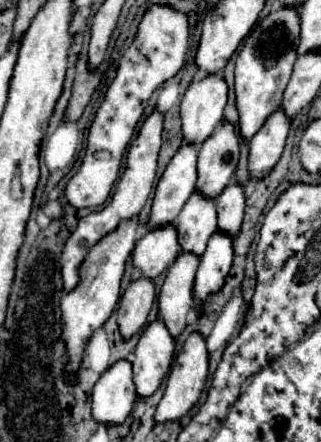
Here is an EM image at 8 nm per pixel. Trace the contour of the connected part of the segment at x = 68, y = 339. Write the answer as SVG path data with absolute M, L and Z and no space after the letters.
M137 217L121 221L115 231L105 235L95 247L89 249L85 255L85 261L79 267L79 283L73 291L67 291L61 299L61 311L63 311L63 339L67 343L67 353L69 353L69 365L65 367L67 371L73 371L81 363L81 353L85 343L89 341L91 333L101 327L109 315L113 313L117 301L119 301L119 291L121 291L121 279L125 271L125 261L131 255L137 239L137 229L139 221Z

